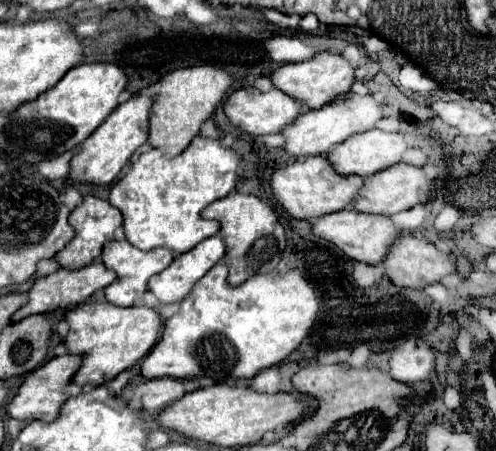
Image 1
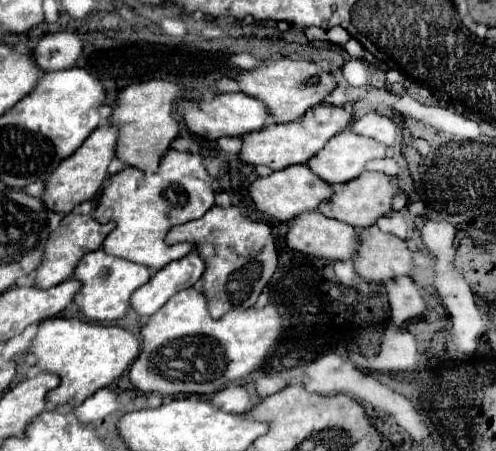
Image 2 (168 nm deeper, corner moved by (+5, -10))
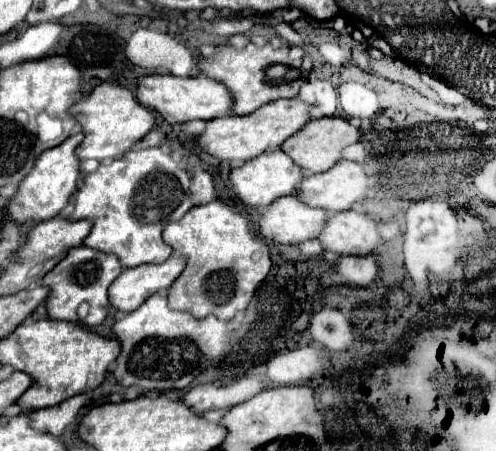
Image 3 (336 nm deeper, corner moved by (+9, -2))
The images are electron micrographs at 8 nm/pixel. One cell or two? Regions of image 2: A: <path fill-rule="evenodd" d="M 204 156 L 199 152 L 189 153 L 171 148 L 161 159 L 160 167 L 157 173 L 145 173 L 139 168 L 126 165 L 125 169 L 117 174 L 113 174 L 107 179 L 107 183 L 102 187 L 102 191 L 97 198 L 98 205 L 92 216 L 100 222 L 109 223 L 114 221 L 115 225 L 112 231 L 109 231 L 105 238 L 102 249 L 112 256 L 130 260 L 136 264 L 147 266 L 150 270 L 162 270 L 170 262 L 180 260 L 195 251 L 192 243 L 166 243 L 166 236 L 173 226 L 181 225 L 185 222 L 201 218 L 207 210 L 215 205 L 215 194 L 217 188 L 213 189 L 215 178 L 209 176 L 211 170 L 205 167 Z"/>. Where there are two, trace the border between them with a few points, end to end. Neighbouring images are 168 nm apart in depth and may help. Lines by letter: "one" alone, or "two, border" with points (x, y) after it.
A: one

